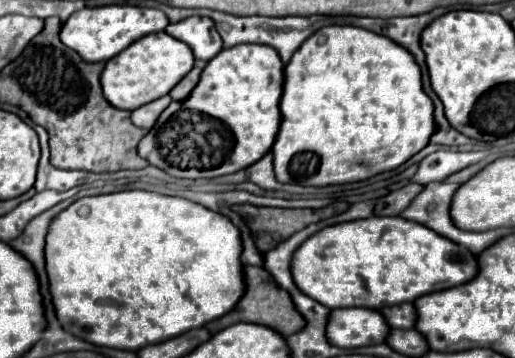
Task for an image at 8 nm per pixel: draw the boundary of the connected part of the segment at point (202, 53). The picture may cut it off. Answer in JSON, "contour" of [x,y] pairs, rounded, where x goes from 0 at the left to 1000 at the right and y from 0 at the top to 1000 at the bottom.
{"contour":[[[363,47],[344,64],[328,64],[320,81],[332,103],[363,120],[379,165],[406,170],[429,142],[429,103],[417,70],[402,47]]]}

